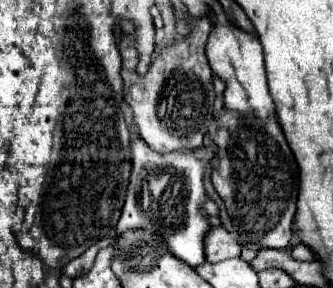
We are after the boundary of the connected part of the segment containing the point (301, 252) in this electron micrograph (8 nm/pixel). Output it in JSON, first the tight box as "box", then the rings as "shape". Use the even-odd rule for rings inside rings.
{"box":[289,243,315,261],"shape":[[[303,243],[293,245],[293,247],[289,249],[289,255],[291,255],[293,259],[299,259],[299,261],[315,261],[315,255],[313,255],[313,253],[311,253],[311,249],[309,249],[309,247],[305,247]]]}

